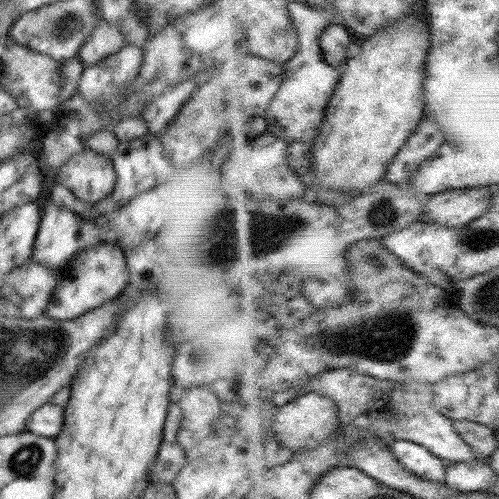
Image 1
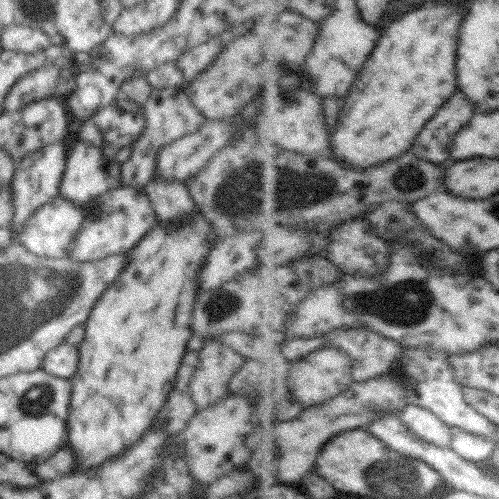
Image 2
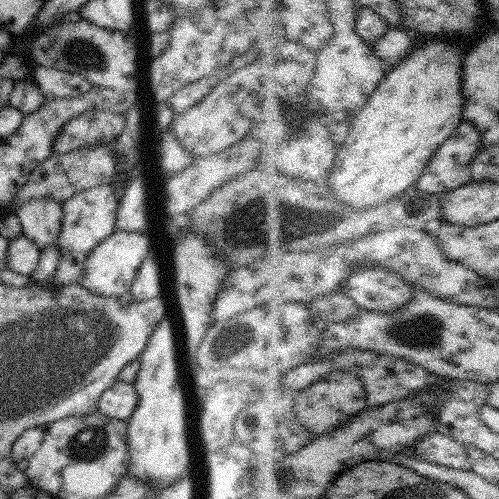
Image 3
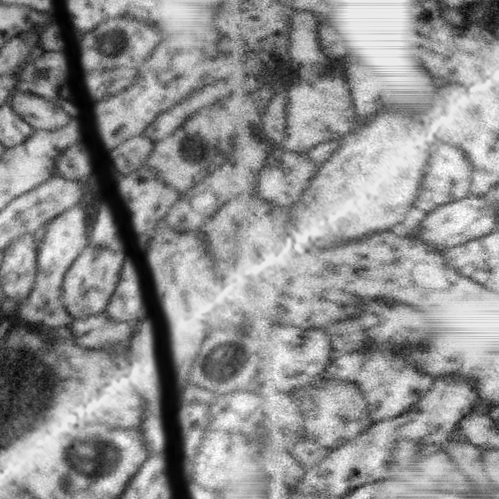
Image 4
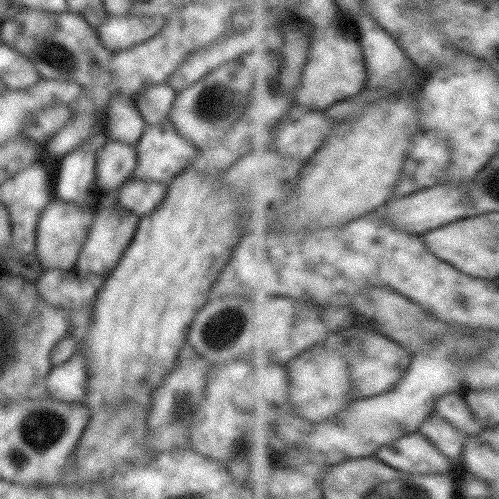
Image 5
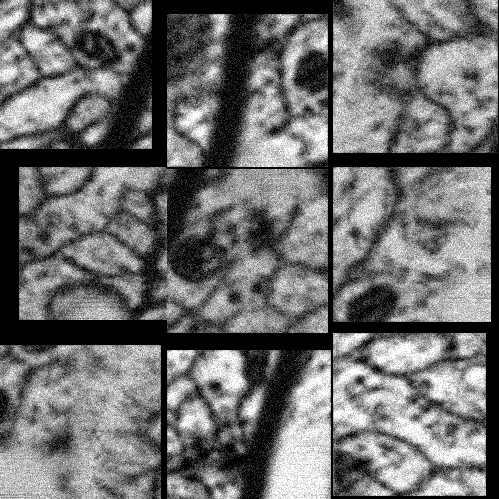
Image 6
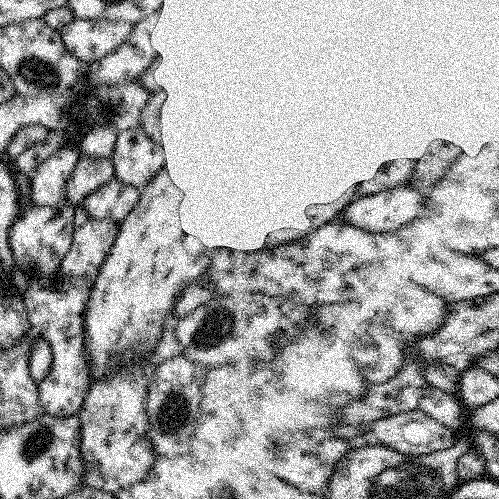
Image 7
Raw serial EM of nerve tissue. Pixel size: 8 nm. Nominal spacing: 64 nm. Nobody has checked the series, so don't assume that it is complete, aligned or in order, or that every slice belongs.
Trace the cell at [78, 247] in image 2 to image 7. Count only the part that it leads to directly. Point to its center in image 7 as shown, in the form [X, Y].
[90, 245]

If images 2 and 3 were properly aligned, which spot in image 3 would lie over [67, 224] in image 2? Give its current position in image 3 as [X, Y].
[121, 263]

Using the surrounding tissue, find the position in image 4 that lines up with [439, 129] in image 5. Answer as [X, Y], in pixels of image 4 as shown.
[452, 144]

